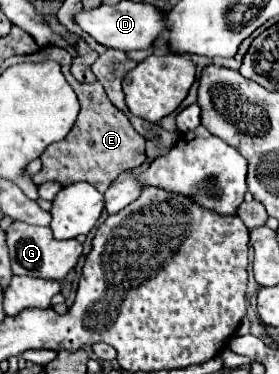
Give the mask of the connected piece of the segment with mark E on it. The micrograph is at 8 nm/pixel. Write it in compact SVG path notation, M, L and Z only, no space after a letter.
M45 46L45 48L39 48L39 52L35 52L35 56L37 56L35 62L43 62L43 60L59 56L59 64L63 66L65 78L69 80L71 88L75 90L75 94L79 98L81 112L79 112L71 132L65 136L65 140L53 142L39 156L43 162L43 168L31 180L35 184L59 182L61 186L67 186L73 182L89 182L103 194L121 172L141 166L145 162L145 140L143 140L143 136L139 136L133 130L127 114L123 110L119 110L107 98L101 84L97 84L97 82L81 84L69 74L69 66L71 66L69 52L65 52L63 48L57 48L57 46Z

